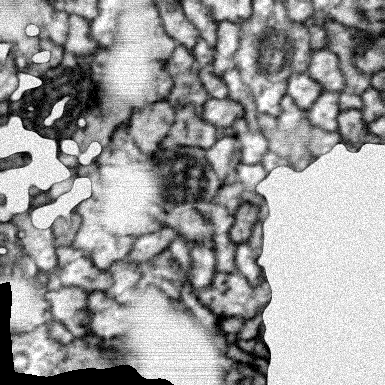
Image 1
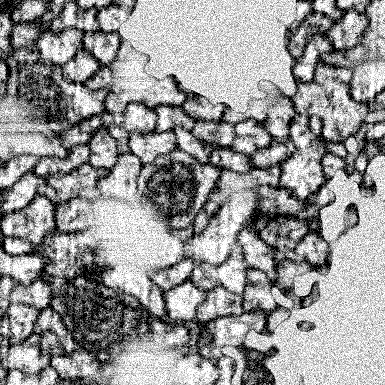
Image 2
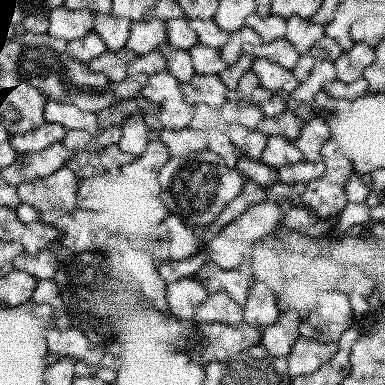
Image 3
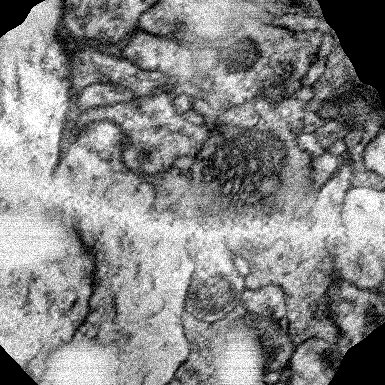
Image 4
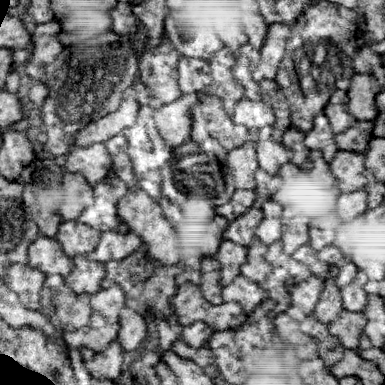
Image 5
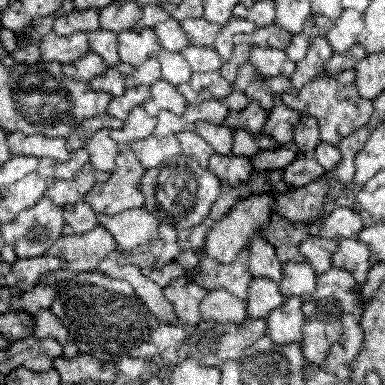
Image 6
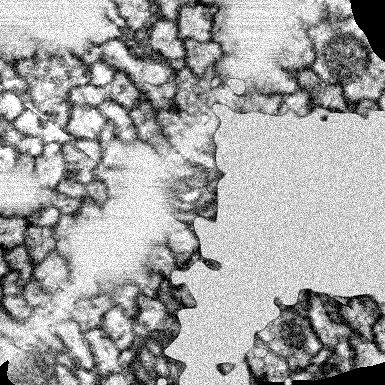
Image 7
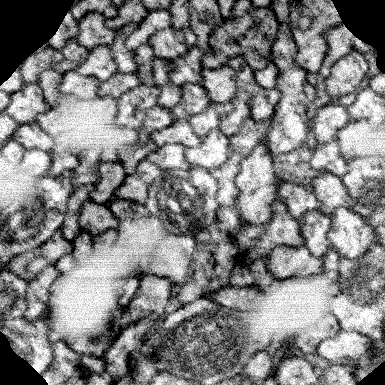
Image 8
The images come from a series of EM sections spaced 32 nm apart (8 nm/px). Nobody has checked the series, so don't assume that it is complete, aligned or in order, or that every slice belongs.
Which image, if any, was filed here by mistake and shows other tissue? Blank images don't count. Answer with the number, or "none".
4

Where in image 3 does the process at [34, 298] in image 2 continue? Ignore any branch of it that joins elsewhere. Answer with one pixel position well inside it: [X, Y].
[44, 267]

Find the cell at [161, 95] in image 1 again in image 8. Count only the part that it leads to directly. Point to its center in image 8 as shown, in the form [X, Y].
[125, 290]

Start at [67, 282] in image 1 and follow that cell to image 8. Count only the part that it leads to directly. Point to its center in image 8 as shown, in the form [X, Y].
[353, 236]

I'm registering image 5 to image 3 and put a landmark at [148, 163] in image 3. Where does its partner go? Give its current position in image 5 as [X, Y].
[224, 127]

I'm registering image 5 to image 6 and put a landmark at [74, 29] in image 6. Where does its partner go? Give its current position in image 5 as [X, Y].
[378, 112]

